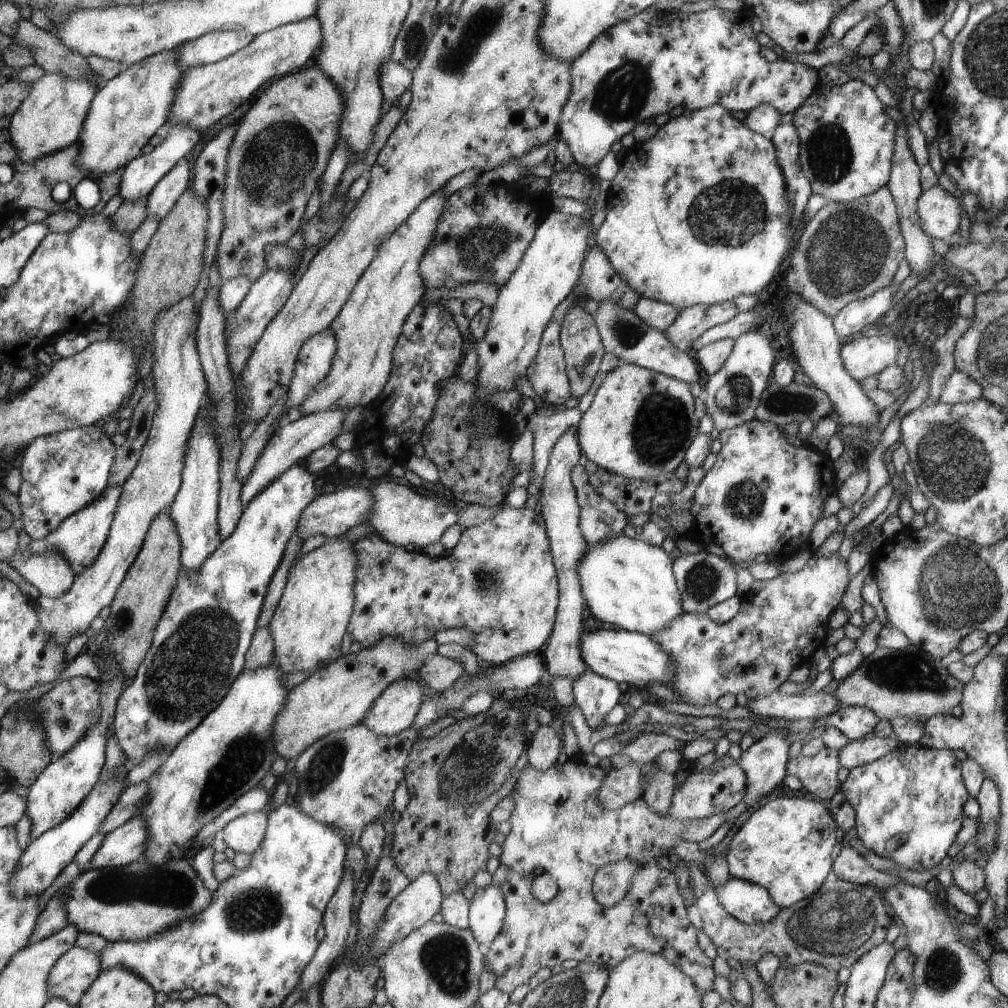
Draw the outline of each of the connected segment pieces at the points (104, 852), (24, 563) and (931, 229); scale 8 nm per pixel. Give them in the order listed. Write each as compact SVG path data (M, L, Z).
M133 817L104 837L90 862L92 869L122 868L142 858L148 836L149 828L146 828L144 820Z
M18 551L10 556L9 565L46 598L60 598L72 586L75 575L60 552L23 556Z
M938 184L922 192L918 200L918 222L930 238L947 240L960 226L962 220L961 198L952 196Z

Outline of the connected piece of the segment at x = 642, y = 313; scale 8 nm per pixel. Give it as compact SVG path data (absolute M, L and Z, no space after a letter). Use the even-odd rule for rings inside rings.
M641 297L632 311L647 325L664 333L678 318L680 310L671 304Z

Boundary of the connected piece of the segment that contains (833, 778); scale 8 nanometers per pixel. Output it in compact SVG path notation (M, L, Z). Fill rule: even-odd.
M824 747L814 756L805 757L801 754L790 758L786 774L796 776L802 782L803 788L816 798L830 800L841 786L837 775L840 768L838 751Z

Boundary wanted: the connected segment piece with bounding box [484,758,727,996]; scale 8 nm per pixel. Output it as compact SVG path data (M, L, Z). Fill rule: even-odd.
M570 758L562 766L554 764L546 770L530 767L518 776L512 792L514 810L509 818L511 830L502 844L498 869L492 875L492 882L500 886L505 896L505 924L489 950L484 951L485 969L496 974L495 987L510 995L518 986L528 983L541 968L552 969L560 966L564 960L574 959L580 963L605 965L611 969L635 952L646 951L660 954L677 965L694 981L703 996L714 988L713 960L702 952L697 939L698 930L688 920L684 900L680 896L681 892L678 892L680 885L677 876L672 871L660 868L658 858L668 856L679 840L706 840L725 823L727 814L681 821L668 815L660 816L643 798L633 800L618 810L606 810L598 802L598 792L606 780L606 774L608 771L598 765L589 765L580 758ZM626 858L638 864L633 886L614 908L604 908L593 895L594 876L606 864ZM540 874L552 876L558 884L558 894L548 904L538 902L530 892L534 878Z

